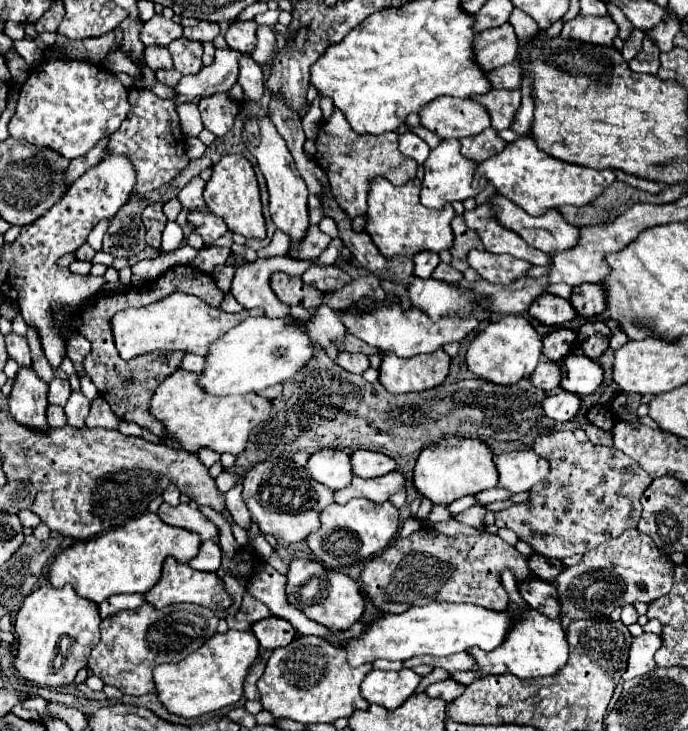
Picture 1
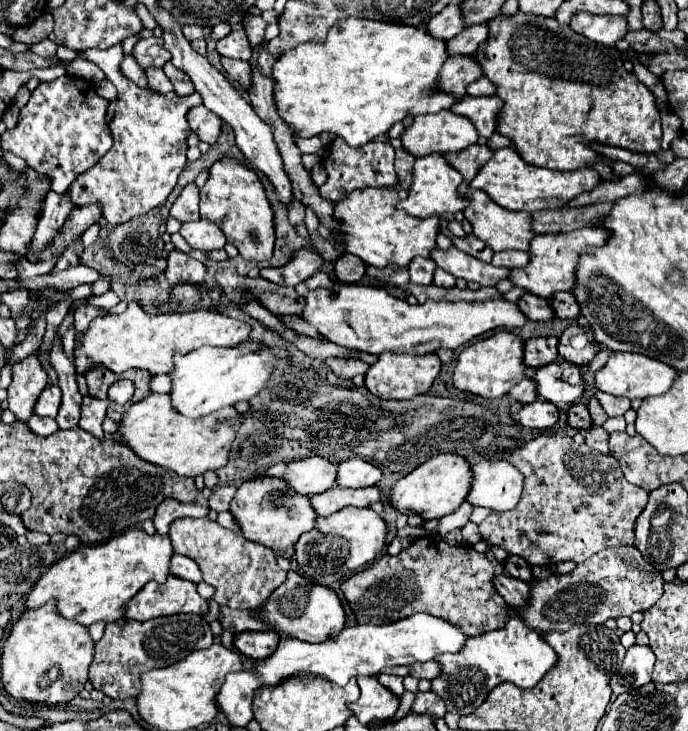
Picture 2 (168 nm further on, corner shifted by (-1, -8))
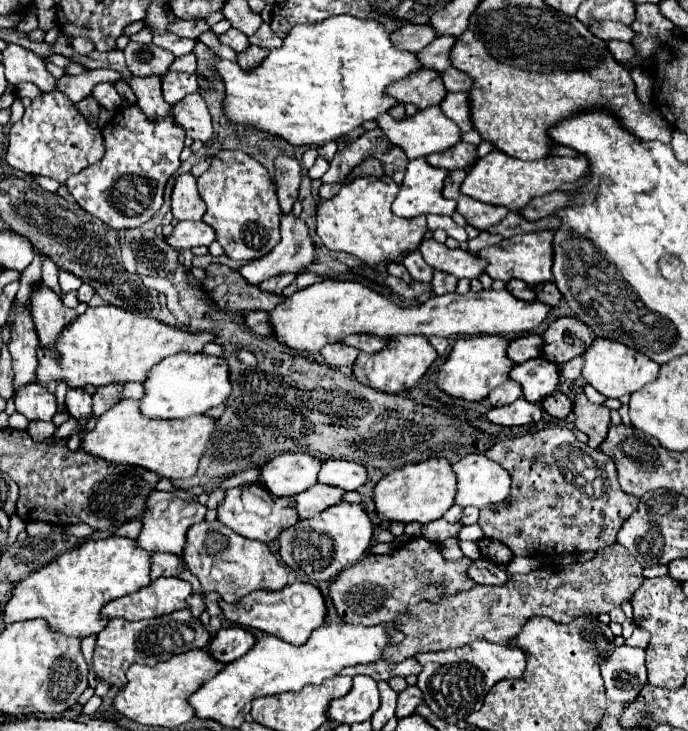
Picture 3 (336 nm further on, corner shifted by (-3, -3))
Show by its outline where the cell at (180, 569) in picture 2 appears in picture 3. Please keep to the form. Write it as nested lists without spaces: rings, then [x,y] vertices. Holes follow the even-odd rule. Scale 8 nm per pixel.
[[[158,552],[152,560],[152,580],[160,576],[180,576],[184,570],[188,570],[188,564],[182,556],[174,556],[170,552]]]

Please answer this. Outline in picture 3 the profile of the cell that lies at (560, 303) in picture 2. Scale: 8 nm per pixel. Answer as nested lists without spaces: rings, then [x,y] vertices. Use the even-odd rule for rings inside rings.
[[[546,282],[546,284],[538,284],[536,290],[536,296],[540,302],[548,304],[548,306],[558,306],[560,300],[562,300],[562,292],[556,288],[554,282]]]

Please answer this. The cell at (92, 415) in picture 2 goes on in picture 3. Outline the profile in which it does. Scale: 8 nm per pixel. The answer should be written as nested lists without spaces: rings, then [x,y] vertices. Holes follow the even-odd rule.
[[[72,388],[66,394],[66,406],[72,418],[88,420],[92,418],[92,396],[84,388]]]

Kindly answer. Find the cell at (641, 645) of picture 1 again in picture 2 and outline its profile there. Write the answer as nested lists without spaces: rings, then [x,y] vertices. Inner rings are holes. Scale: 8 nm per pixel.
[[[632,645],[630,649],[626,649],[624,663],[620,665],[618,673],[610,677],[610,687],[614,695],[622,695],[628,689],[646,685],[650,681],[652,669],[654,669],[654,653],[650,651],[650,647]]]

